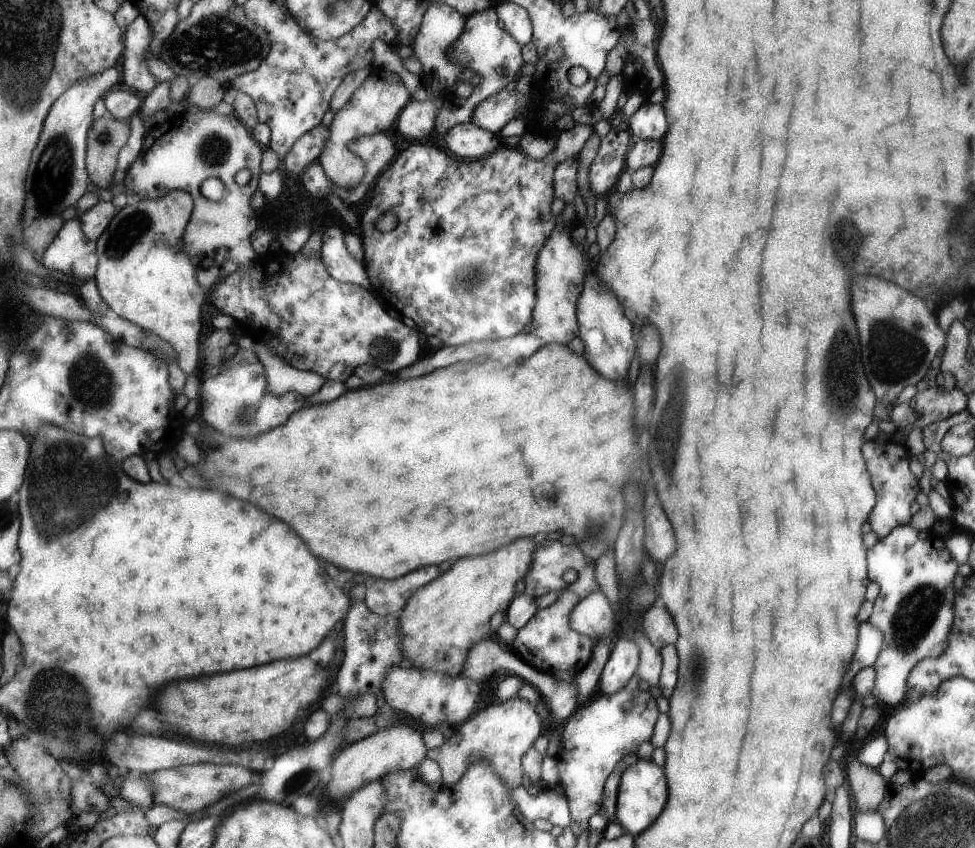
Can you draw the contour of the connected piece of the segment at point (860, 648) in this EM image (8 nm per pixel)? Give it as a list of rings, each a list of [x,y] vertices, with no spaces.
[[[869,621],[859,622],[859,633],[856,640],[856,652],[853,653],[853,666],[849,666],[849,674],[845,674],[845,682],[841,686],[851,686],[852,678],[862,668],[873,666],[879,654],[882,634]]]

